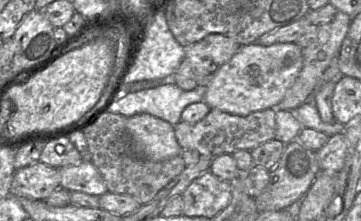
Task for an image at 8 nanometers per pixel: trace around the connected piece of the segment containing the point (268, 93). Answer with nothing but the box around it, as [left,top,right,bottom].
[204,43,302,116]

